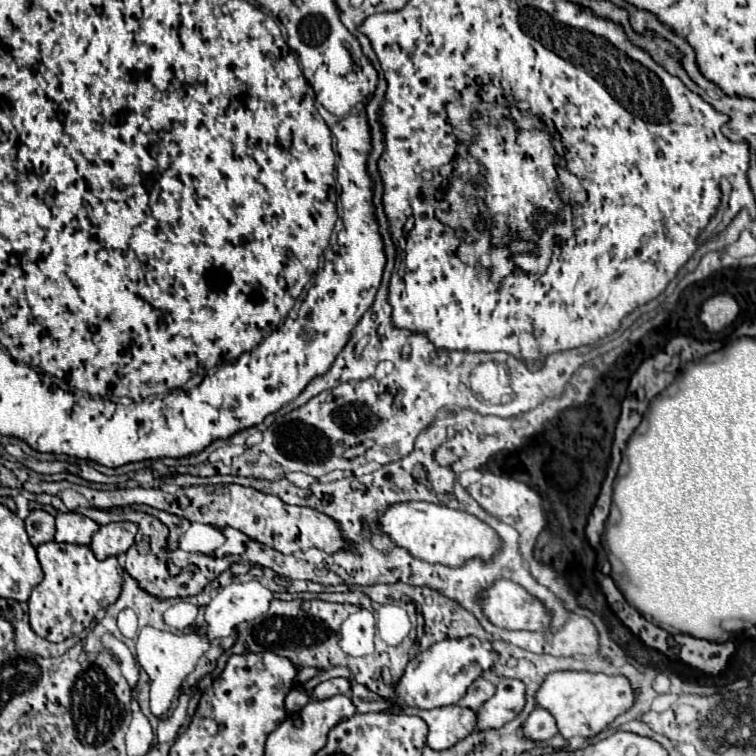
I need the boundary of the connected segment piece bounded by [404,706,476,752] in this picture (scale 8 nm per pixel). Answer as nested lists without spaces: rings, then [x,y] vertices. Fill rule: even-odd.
[[[442,706],[432,710],[404,708],[406,714],[420,716],[428,724],[426,746],[440,752],[464,740],[476,726],[476,714],[460,706]]]

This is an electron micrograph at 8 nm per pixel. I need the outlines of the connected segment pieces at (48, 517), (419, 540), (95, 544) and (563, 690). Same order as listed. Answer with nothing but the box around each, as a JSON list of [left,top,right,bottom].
[[26,510,56,546],[378,502,500,566],[90,522,138,560],[534,670,634,740]]

